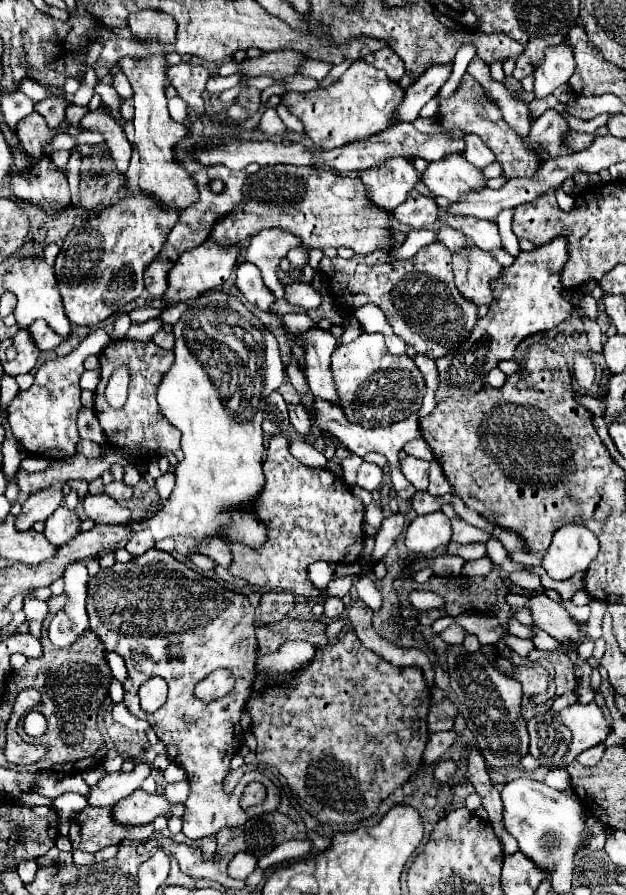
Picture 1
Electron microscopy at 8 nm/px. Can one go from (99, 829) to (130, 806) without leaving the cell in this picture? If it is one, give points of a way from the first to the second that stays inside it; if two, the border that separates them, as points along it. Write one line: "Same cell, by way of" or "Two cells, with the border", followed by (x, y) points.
Two cells, with the border (112, 807), (111, 817), (113, 818), (114, 822), (116, 822), (117, 825), (138, 826), (146, 825), (153, 822)

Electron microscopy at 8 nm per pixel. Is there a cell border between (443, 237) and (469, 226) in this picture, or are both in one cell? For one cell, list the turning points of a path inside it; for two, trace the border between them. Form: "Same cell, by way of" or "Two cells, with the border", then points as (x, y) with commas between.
Two cells, with the border (443, 224), (448, 225), (453, 229), (461, 231), (461, 233), (463, 233), (463, 235), (467, 238), (467, 241), (469, 243)

